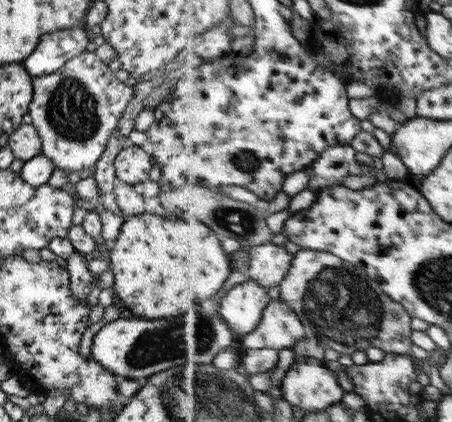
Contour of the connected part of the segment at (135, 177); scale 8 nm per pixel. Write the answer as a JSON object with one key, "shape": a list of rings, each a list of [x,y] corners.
{"shape":[[[126,145],[118,152],[114,160],[115,176],[126,184],[134,186],[143,183],[156,175],[156,167],[152,155],[146,153],[144,148]]]}

